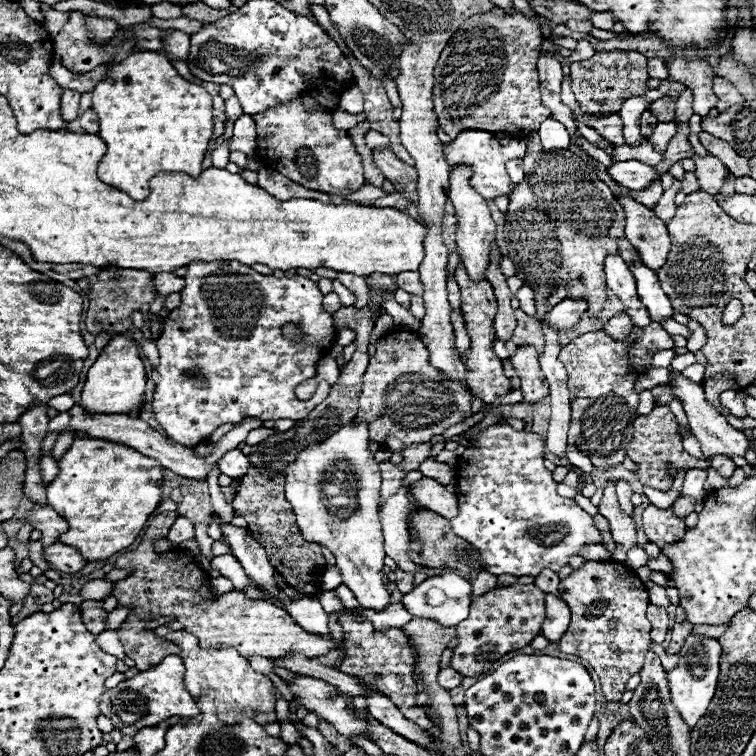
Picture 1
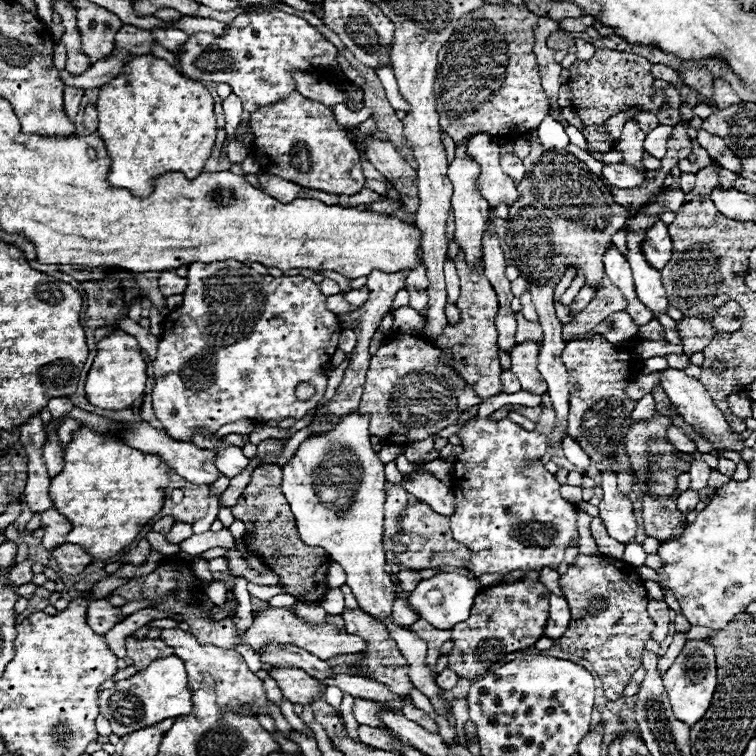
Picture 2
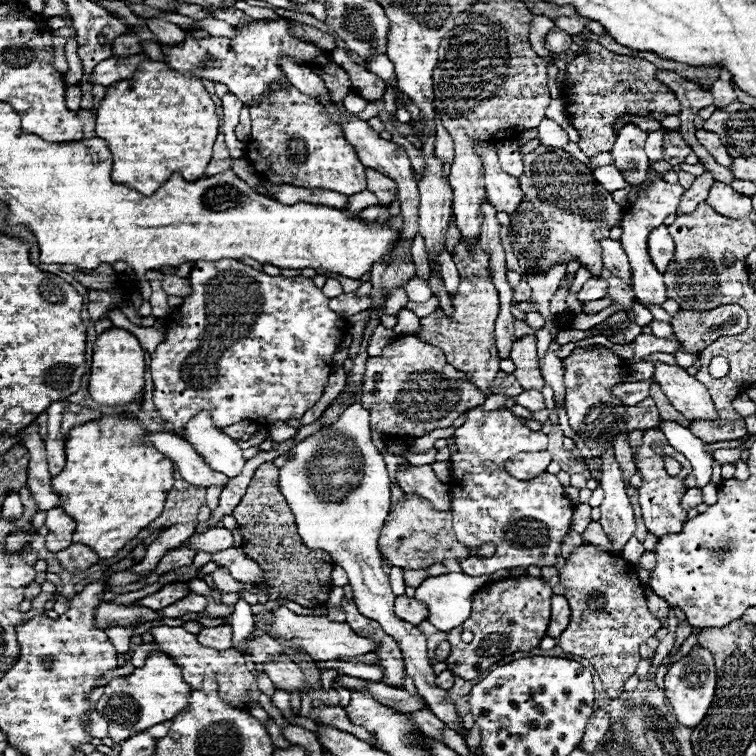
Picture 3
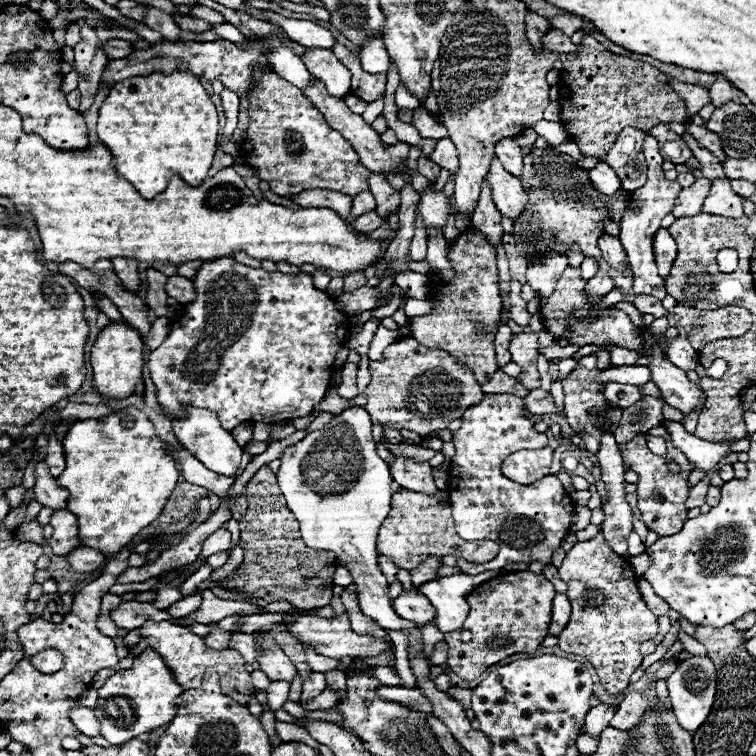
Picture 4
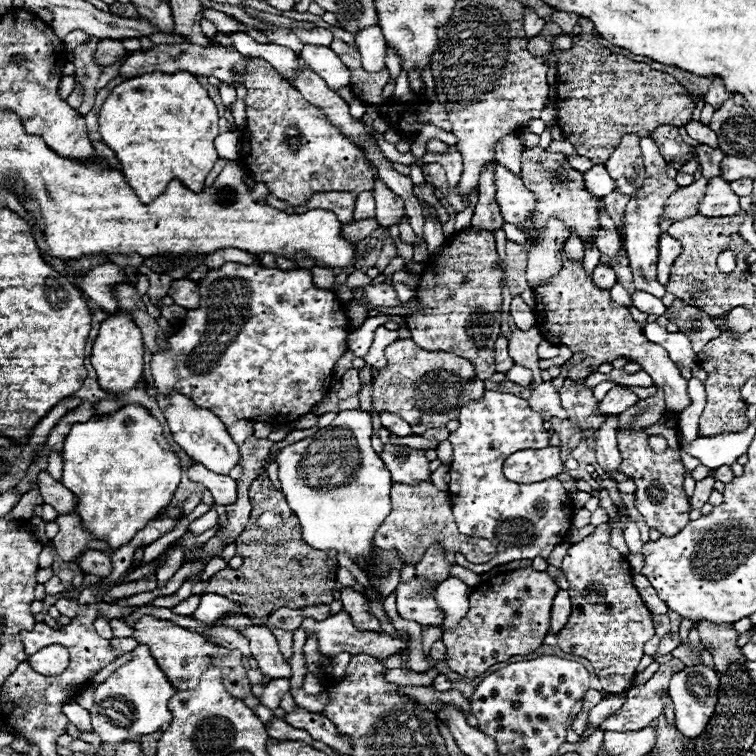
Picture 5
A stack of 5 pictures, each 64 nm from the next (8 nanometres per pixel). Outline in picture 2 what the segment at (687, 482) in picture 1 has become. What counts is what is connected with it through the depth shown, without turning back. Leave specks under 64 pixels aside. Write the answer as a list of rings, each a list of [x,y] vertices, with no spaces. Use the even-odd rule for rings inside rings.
[[[696,458],[696,462],[692,464],[692,470],[690,470],[690,490],[700,492],[702,488],[706,488],[708,478],[710,478],[710,466]]]

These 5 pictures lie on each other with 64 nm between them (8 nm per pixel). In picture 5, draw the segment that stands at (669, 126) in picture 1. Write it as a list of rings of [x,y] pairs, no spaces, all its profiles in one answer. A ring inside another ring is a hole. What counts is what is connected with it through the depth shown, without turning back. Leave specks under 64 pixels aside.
[[[642,138],[640,140],[640,148],[642,148],[642,158],[644,158],[644,166],[646,166],[646,180],[644,184],[632,194],[626,212],[624,212],[624,250],[628,254],[630,260],[630,268],[634,274],[634,286],[636,290],[648,292],[656,298],[662,298],[666,294],[666,288],[658,282],[656,278],[656,264],[658,264],[658,238],[662,234],[658,222],[660,216],[664,214],[664,204],[668,200],[668,196],[672,196],[672,192],[676,192],[680,186],[666,176],[666,160],[660,156],[656,142],[652,142],[650,138]]]

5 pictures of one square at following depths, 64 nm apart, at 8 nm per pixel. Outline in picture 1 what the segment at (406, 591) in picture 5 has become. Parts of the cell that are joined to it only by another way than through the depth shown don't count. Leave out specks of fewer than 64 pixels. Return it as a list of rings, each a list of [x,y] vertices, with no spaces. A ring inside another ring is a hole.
[[[400,602],[396,604],[390,604],[388,608],[380,610],[380,612],[372,612],[370,608],[354,608],[354,610],[348,610],[348,608],[342,608],[338,612],[334,612],[338,618],[340,616],[358,616],[358,618],[366,618],[372,622],[374,628],[402,628],[406,622],[412,620],[412,616],[404,610],[404,606]]]

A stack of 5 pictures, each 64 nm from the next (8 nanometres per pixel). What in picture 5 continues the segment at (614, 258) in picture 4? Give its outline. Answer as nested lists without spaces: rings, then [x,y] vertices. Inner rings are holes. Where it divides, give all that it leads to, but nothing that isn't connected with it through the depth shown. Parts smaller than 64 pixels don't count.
[[[602,228],[594,234],[594,242],[596,242],[598,250],[608,258],[616,258],[622,248],[622,238],[618,236],[618,232],[608,232]]]

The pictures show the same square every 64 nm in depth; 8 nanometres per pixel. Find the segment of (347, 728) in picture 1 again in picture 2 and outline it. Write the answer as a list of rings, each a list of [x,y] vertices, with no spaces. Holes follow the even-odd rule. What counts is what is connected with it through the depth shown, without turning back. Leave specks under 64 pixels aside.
[[[276,666],[270,670],[270,674],[278,682],[284,698],[296,704],[312,704],[326,690],[322,682],[318,682],[316,678],[308,676],[304,670],[298,668]]]

